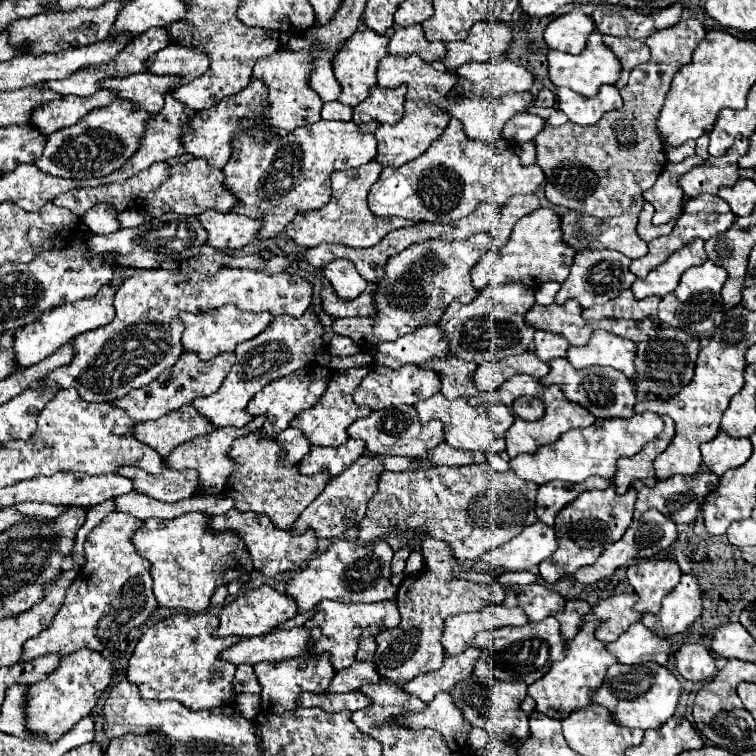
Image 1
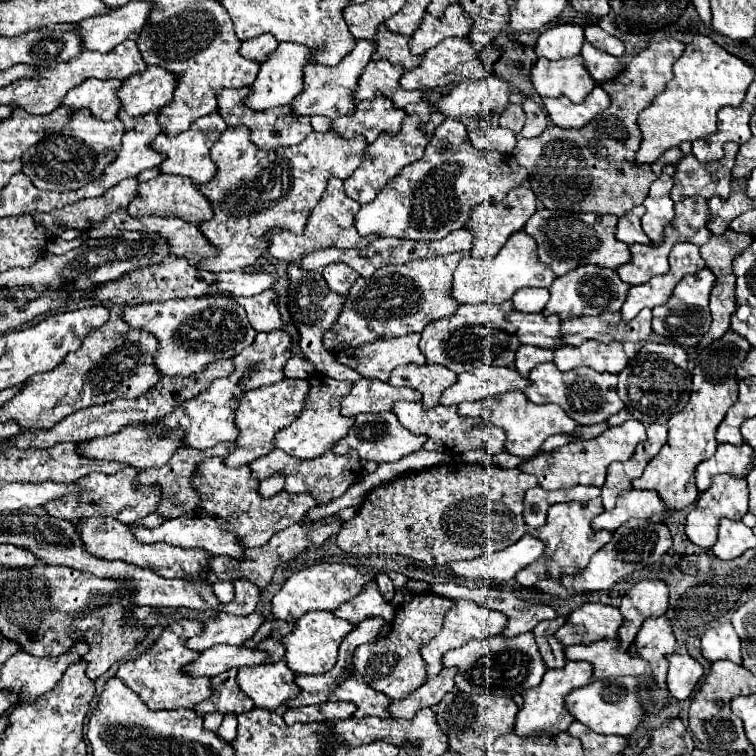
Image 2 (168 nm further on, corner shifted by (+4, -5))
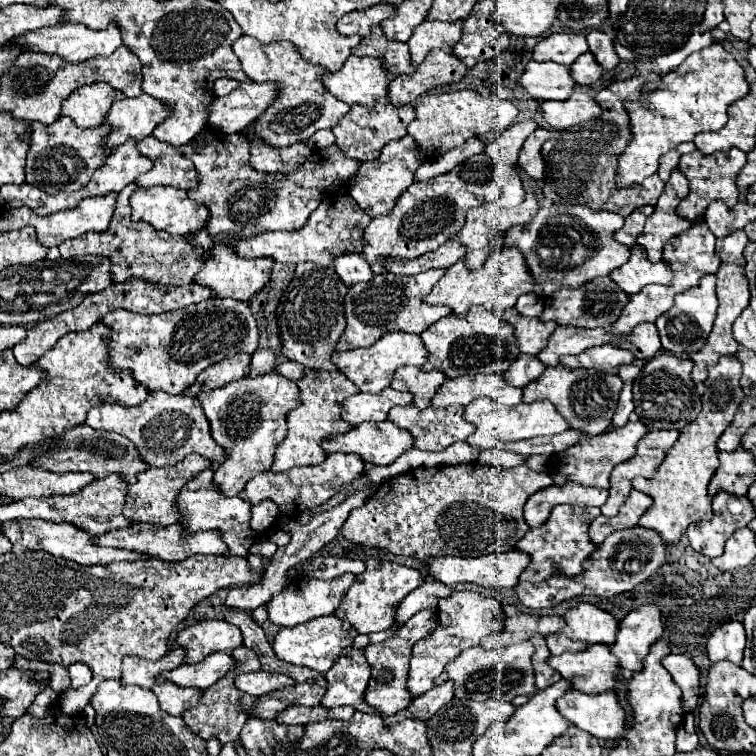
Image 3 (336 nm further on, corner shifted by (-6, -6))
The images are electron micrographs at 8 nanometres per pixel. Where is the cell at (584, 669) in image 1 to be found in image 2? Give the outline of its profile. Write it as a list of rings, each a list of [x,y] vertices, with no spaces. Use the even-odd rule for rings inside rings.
[[[566,663],[562,669],[546,671],[546,675],[542,677],[542,683],[538,687],[522,693],[524,705],[522,705],[520,713],[516,715],[514,733],[516,735],[538,735],[538,733],[552,735],[552,733],[566,731],[574,719],[572,719],[572,715],[568,715],[568,711],[564,711],[564,695],[568,695],[568,691],[572,691],[572,689],[588,685],[590,677],[592,677],[590,663]]]

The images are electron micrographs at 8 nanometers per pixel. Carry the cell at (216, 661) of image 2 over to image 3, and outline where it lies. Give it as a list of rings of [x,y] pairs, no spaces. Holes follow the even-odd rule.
[[[214,652],[198,664],[182,664],[170,672],[162,672],[162,676],[158,676],[158,684],[168,680],[172,684],[178,684],[180,688],[206,690],[232,668],[234,668],[234,658],[230,654]]]

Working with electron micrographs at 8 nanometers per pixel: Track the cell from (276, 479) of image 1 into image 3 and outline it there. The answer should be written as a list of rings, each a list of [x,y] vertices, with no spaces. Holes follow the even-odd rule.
[[[210,468],[202,470],[192,480],[188,480],[176,498],[176,510],[182,514],[182,518],[180,518],[180,524],[184,528],[182,536],[190,536],[190,534],[202,532],[202,530],[218,530],[224,544],[228,546],[230,556],[246,556],[248,548],[256,540],[264,538],[262,534],[258,534],[250,528],[250,508],[252,506],[248,502],[244,502],[242,498],[222,496],[222,492],[212,482]]]

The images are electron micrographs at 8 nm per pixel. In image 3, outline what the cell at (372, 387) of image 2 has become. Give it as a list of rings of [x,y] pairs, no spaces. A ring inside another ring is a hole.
[[[384,388],[378,394],[354,394],[344,400],[342,420],[350,426],[358,426],[362,422],[382,422],[388,416],[392,406],[412,404],[410,392],[398,392],[392,388]]]

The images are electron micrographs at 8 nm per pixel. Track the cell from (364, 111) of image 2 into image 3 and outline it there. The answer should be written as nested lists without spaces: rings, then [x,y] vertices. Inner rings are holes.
[[[380,100],[370,110],[366,106],[352,106],[350,112],[340,120],[340,124],[332,132],[336,136],[336,146],[346,156],[350,156],[352,160],[358,160],[358,162],[370,162],[380,156],[380,150],[388,142],[406,136],[406,128],[414,118],[416,118],[416,112],[412,106],[394,108],[392,104],[388,104],[388,100]]]

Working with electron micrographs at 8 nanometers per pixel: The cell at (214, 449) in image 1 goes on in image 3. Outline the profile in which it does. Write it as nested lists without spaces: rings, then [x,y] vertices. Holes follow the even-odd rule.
[[[190,454],[176,466],[148,468],[146,472],[140,472],[138,482],[128,486],[126,504],[124,504],[124,516],[130,522],[148,522],[148,524],[154,524],[154,526],[170,526],[170,524],[174,524],[176,520],[180,520],[178,510],[174,508],[180,488],[186,484],[186,480],[194,478],[198,472],[208,470],[208,468],[210,468],[210,462],[206,458],[202,458],[200,454]]]

